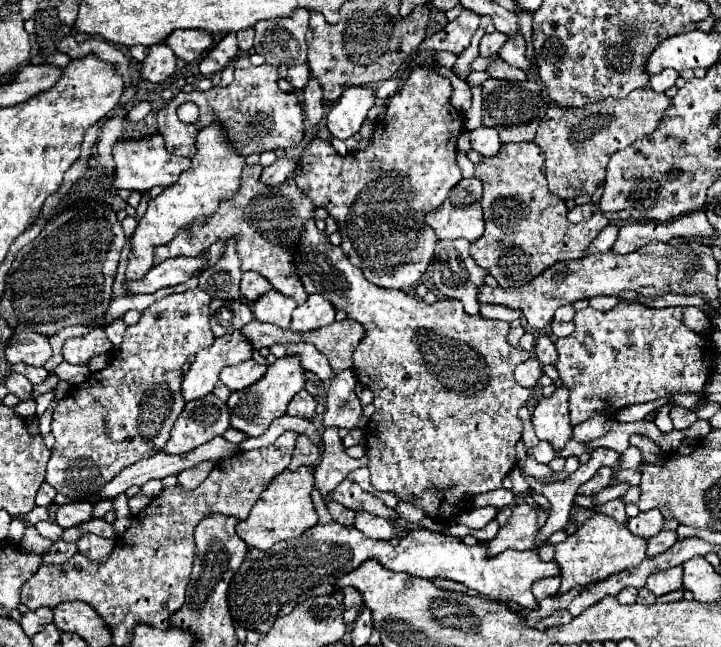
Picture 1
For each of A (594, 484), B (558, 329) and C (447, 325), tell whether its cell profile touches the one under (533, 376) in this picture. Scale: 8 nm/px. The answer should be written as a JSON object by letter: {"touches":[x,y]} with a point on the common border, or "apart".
{"A":"apart","B":"apart","C":{"touches":[516,380]}}

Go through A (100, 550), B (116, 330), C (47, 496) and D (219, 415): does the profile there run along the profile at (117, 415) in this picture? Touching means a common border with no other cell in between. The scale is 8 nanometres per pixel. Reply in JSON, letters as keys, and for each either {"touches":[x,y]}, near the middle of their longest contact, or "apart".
{"A":"apart","B":{"touches":[122,336]},"C":{"touches":[52,486]},"D":{"touches":[172,426]}}

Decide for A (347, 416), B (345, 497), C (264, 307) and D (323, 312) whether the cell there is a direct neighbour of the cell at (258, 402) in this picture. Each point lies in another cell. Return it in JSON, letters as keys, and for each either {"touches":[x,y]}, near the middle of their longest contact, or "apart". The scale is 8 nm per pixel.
{"A":"apart","B":"apart","C":"apart","D":"apart"}

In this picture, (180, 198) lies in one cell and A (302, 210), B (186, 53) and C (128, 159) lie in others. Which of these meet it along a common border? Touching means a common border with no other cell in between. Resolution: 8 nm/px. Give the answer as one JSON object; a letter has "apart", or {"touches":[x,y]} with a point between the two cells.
{"A":{"touches":[201,217]},"B":"apart","C":{"touches":[180,174]}}

